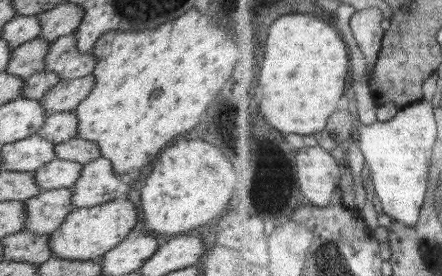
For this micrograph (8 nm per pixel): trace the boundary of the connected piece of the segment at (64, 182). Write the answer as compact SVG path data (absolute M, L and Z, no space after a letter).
M54 159L35 171L35 181L41 191L68 188L80 177L82 163Z

